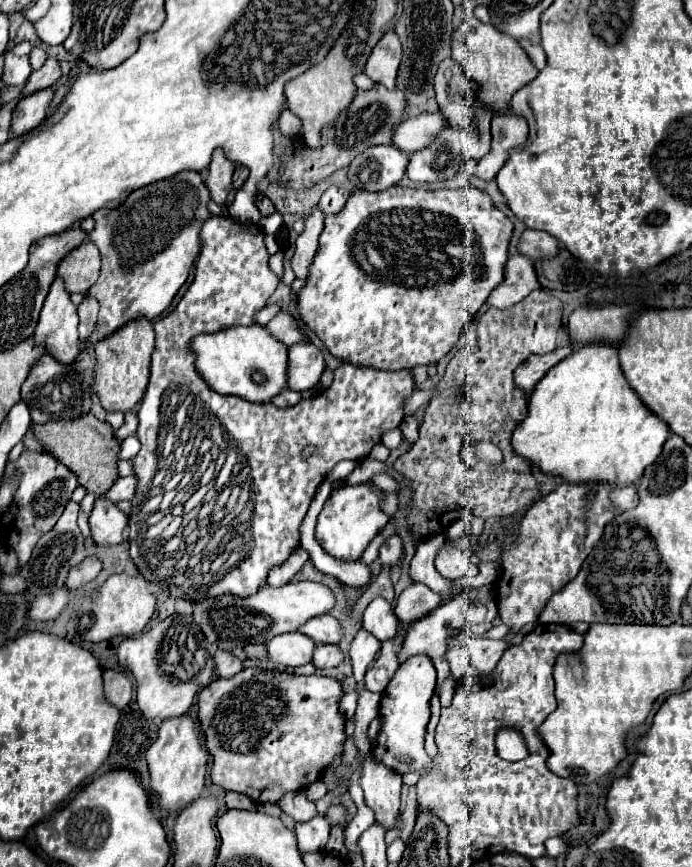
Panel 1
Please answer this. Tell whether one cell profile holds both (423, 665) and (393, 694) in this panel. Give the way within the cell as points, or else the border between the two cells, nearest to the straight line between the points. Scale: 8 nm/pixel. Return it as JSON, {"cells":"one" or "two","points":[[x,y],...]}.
{"cells":"one","points":[[413,682]]}

